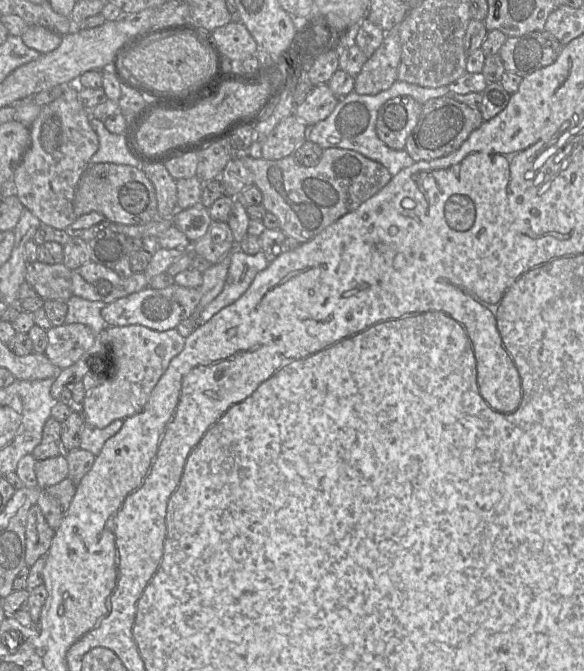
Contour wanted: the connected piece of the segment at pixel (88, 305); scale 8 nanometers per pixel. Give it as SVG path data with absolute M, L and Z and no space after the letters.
M72 296L68 301L68 312L65 324L81 323L88 326L96 336L108 326L101 312L107 305L101 301L90 301L78 296Z

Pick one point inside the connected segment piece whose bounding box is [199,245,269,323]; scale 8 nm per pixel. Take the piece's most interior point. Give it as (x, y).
(243, 268)

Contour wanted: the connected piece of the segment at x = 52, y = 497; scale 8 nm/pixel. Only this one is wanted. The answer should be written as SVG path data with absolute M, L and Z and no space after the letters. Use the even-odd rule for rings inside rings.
M68 477L55 485L40 490L37 505L54 531L58 529L68 511L75 491L76 486Z

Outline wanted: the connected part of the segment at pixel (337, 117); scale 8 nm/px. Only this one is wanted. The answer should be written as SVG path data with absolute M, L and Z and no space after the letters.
M396 80L393 85L376 95L359 95L351 92L339 99L333 112L324 120L307 128L307 140L318 144L322 149L342 148L361 153L365 157L381 163L392 176L402 169L415 163L405 149L395 150L383 143L376 132L376 121L379 108L389 99L398 96L411 96L420 104L424 104L432 98L447 96L450 90L447 86L437 88L422 87L404 81Z

